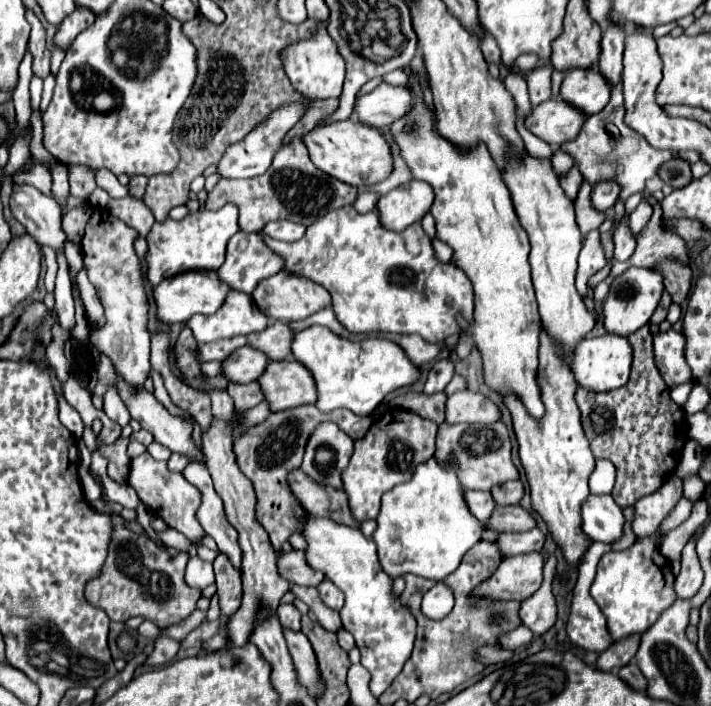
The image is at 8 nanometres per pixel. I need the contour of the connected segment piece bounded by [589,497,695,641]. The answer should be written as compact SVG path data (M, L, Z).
M679 499L675 509L663 519L663 525L653 535L639 537L627 551L609 551L597 565L597 575L591 585L591 597L607 617L607 629L613 641L619 641L631 633L645 633L659 615L675 603L675 575L671 573L669 561L659 551L659 539L671 529L679 527L693 511L695 501Z

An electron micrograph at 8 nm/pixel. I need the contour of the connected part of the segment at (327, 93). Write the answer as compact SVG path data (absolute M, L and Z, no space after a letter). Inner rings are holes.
M319 23L319 33L315 37L307 37L307 41L297 41L295 45L287 45L283 49L283 69L291 81L291 85L307 95L307 97L339 97L345 81L345 61L339 57L339 49L335 49L335 41L327 33L327 27Z

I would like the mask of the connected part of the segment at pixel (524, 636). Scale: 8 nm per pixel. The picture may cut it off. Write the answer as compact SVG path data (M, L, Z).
M521 625L517 629L499 637L501 647L506 650L516 650L525 646L533 639L533 633L527 627Z

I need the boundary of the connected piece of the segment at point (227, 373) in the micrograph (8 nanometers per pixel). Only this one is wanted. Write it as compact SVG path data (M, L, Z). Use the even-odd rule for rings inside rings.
M239 347L231 357L223 359L221 375L231 383L251 383L257 381L259 375L267 367L267 355L255 347Z

